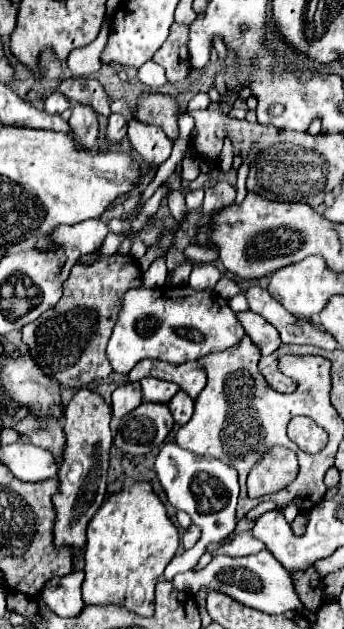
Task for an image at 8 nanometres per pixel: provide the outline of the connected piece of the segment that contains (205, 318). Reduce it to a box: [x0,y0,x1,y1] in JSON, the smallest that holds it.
[108,285,244,373]

